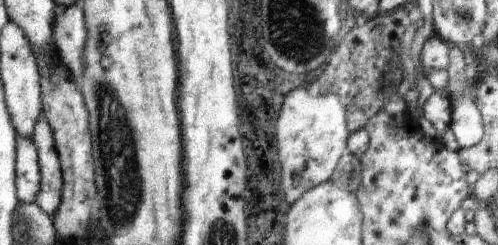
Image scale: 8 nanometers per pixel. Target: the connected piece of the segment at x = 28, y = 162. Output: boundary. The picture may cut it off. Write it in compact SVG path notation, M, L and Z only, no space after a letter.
M18 136L17 144L17 194L20 202L34 203L38 200L39 190L42 188L40 182L39 153L34 139Z

